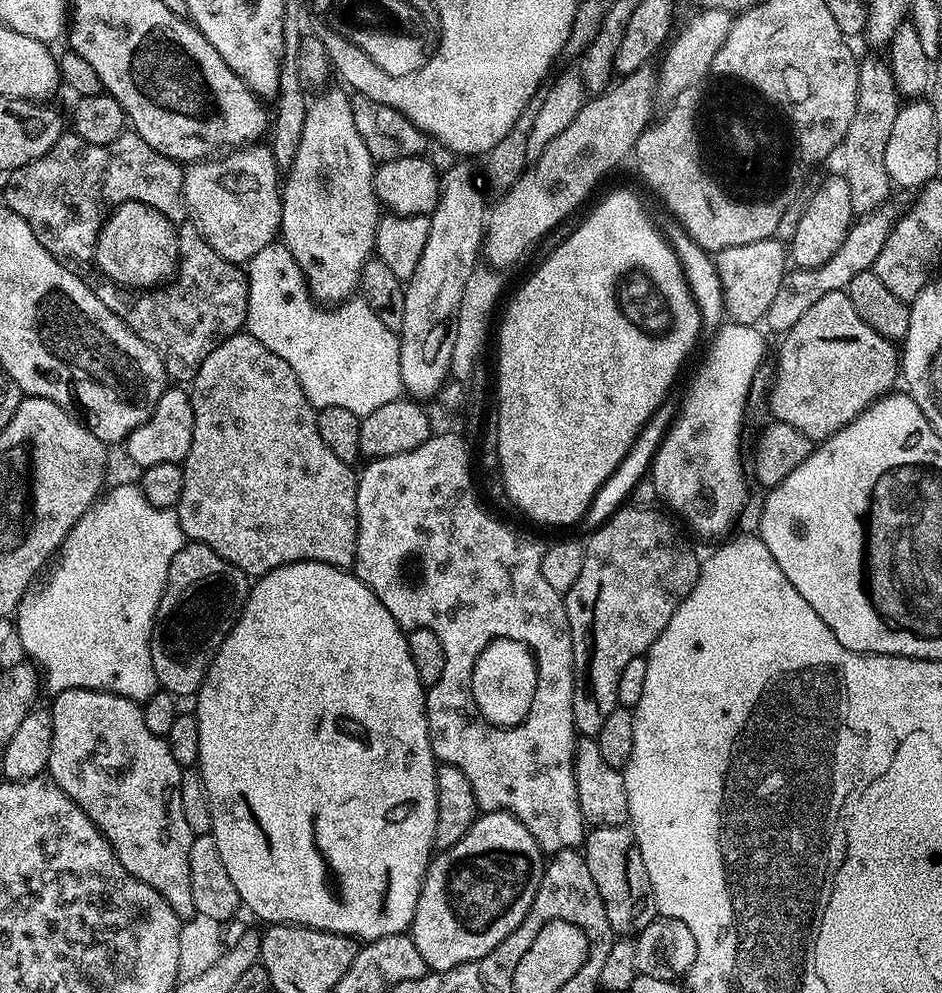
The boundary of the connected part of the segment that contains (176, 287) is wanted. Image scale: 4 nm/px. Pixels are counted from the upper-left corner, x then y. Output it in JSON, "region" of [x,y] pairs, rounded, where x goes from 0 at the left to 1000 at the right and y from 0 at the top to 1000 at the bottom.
{"region":[[[204,232],[190,239],[190,269],[182,285],[174,288],[174,298],[166,298],[166,322],[157,322],[157,318],[161,318],[157,310],[153,310],[153,314],[144,314],[140,308],[132,311],[130,321],[142,333],[149,330],[145,336],[153,334],[150,340],[170,358],[174,373],[184,384],[203,385],[208,380],[210,369],[219,365],[219,356],[223,356],[223,352],[260,329],[262,308],[263,284],[260,271],[238,262],[221,247],[211,233]]]}

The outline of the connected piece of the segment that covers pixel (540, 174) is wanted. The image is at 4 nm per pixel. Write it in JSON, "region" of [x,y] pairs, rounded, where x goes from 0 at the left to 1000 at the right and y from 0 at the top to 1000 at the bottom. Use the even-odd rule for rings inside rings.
{"region":[[[685,66],[673,70],[631,101],[621,103],[614,119],[529,199],[529,205],[517,217],[512,247],[515,261],[524,269],[548,265],[569,242],[599,223],[625,197],[643,173],[672,154],[677,139],[693,124],[692,108],[699,105],[699,77],[690,69]]]}

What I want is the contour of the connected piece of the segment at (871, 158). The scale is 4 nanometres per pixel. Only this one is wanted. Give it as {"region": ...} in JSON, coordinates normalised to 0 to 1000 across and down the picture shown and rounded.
{"region":[[[937,59],[912,61],[911,103],[907,107],[907,119],[902,119],[902,131],[892,149],[897,164],[894,176],[902,188],[903,209],[908,217],[918,218],[944,202],[947,184],[941,172],[941,142],[958,98],[949,87],[947,72]]]}

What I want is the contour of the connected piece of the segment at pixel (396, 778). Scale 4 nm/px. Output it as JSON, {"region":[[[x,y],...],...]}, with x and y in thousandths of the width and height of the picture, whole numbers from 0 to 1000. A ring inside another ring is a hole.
{"region":[[[322,564],[311,568],[301,568],[297,572],[287,574],[264,591],[259,613],[255,615],[255,621],[252,622],[251,629],[246,631],[244,638],[236,647],[236,651],[225,664],[225,669],[221,672],[221,678],[217,684],[217,690],[208,698],[206,708],[208,708],[206,720],[210,727],[210,747],[212,748],[210,776],[221,797],[221,811],[225,817],[225,837],[223,840],[229,846],[231,860],[236,860],[236,872],[240,872],[240,880],[244,880],[244,888],[248,888],[248,896],[253,896],[256,911],[260,915],[264,914],[274,925],[285,926],[280,928],[286,932],[316,931],[320,935],[337,935],[343,939],[354,939],[360,943],[373,943],[382,949],[400,947],[407,943],[423,941],[424,939],[432,940],[436,936],[437,925],[442,919],[450,881],[454,878],[454,871],[461,861],[461,851],[463,849],[461,836],[463,835],[463,817],[465,816],[465,804],[463,803],[465,766],[456,751],[452,690],[444,683],[444,675],[439,675],[439,663],[435,663],[430,633],[425,631],[425,627],[417,622],[414,614],[410,614],[410,610],[406,610],[403,603],[373,575],[356,572],[342,566]]]}

